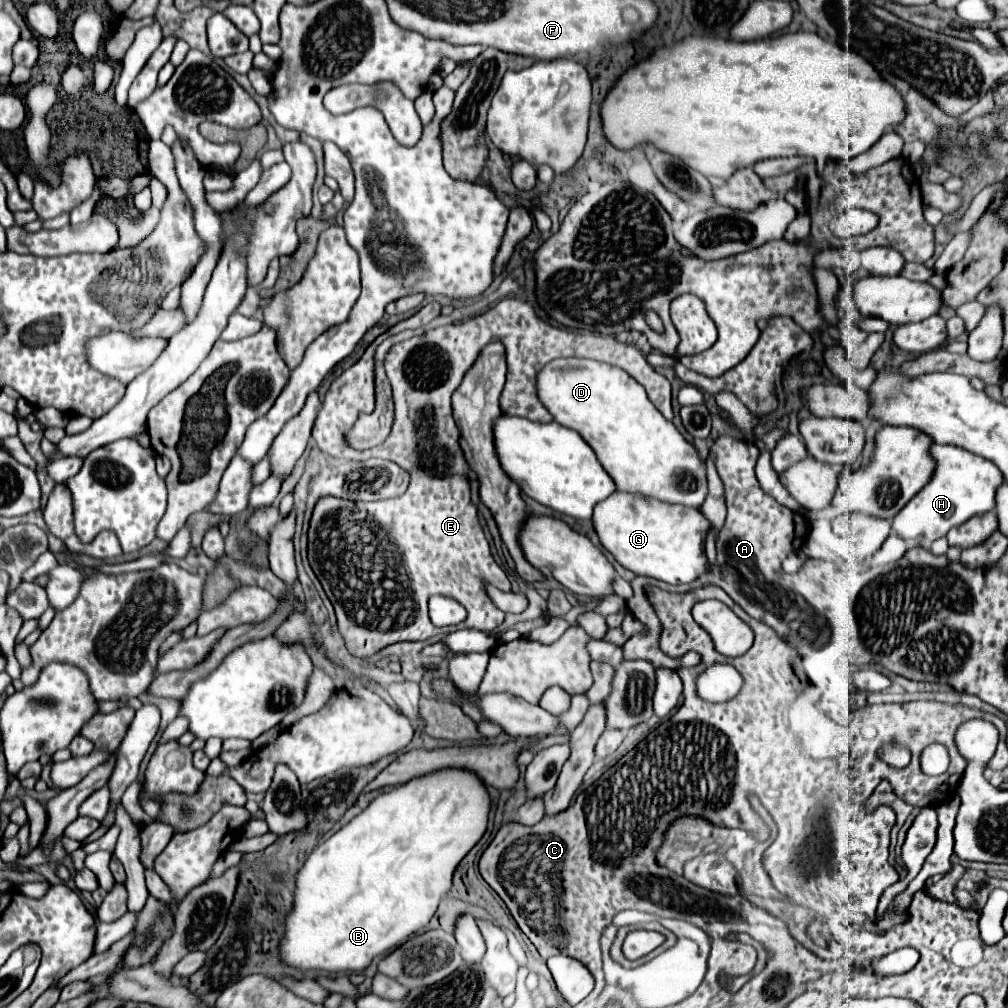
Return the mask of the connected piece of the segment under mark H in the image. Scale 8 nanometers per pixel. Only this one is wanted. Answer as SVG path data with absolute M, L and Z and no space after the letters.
M932 444L928 452L936 462L930 482L892 520L892 530L912 544L930 544L936 538L946 536L952 526L960 526L970 516L994 510L996 488L1004 482L1000 470L992 462L966 452L964 448Z

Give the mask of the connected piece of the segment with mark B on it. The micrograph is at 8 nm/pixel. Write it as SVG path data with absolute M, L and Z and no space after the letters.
M438 770L436 774L424 774L424 778L414 778L412 782L400 784L392 788L390 792L380 794L376 800L370 802L370 806L360 812L356 818L352 818L344 828L340 828L334 836L330 836L326 842L322 842L304 862L296 876L296 892L294 892L294 908L286 918L286 928L284 928L284 938L280 944L280 958L282 962L302 968L302 970L326 970L326 972L362 972L374 956L386 954L388 950L394 950L402 942L406 942L412 934L416 934L420 928L424 928L430 918L434 916L442 896L450 890L452 886L452 876L460 860L480 842L488 828L488 814L490 814L490 794L480 778L472 774L470 770Z

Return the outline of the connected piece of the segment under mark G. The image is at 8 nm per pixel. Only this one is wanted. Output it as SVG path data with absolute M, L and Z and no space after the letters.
M616 490L594 508L592 520L600 544L616 562L638 576L650 576L668 584L688 584L708 568L704 542L710 522L696 508Z

